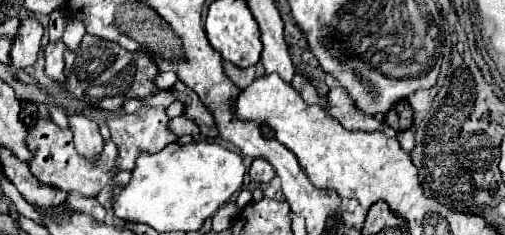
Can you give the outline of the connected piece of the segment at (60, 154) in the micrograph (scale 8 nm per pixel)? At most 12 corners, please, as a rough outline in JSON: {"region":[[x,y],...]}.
{"region":[[38,115],[28,129],[30,171],[62,191],[96,197],[112,179],[116,145],[92,161],[72,131]]}

